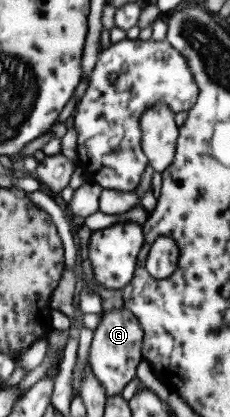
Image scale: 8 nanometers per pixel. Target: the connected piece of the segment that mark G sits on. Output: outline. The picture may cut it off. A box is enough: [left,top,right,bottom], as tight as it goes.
[87,307,144,396]

